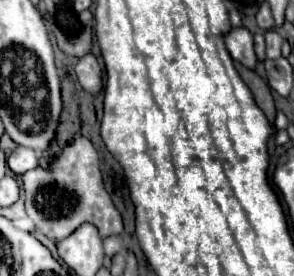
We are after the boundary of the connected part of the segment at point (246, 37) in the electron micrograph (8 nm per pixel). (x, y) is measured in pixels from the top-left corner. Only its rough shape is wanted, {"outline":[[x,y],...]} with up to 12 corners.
{"outline":[[246,26],[224,34],[234,60],[256,68],[252,34]]}

